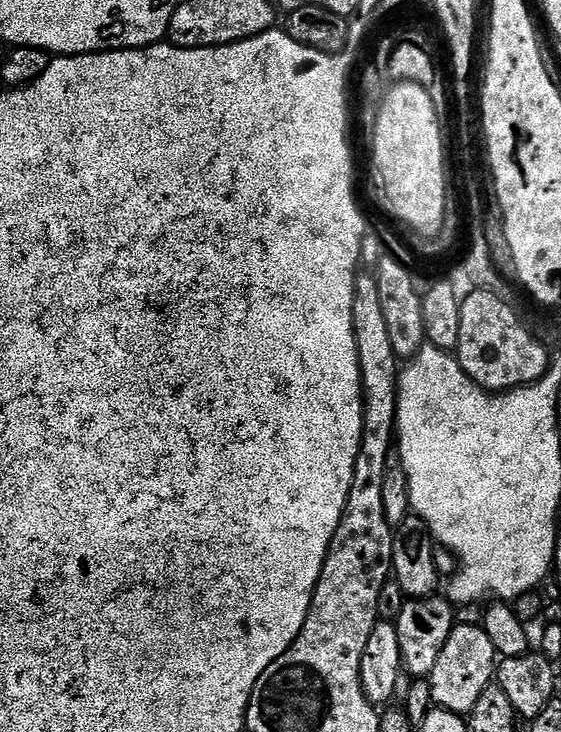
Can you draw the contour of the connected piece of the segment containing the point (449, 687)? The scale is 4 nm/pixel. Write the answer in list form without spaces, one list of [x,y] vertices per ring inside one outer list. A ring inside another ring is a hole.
[[[457,623],[430,677],[432,685],[432,703],[435,707],[445,708],[451,712],[468,714],[482,698],[497,675],[498,655],[490,638],[479,623]]]

